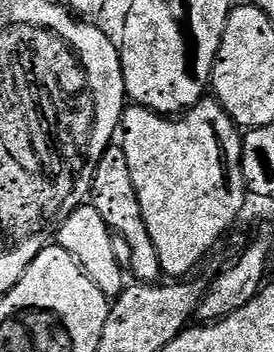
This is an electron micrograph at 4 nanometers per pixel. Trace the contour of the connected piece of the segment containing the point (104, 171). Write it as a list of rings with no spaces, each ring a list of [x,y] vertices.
[[[112,146],[105,150],[101,162],[97,162],[97,170],[93,174],[89,202],[105,218],[105,226],[125,242],[129,242],[129,272],[140,284],[156,283],[163,276],[161,258],[157,258],[157,248],[149,238],[149,230],[145,226],[145,218],[141,214],[141,202],[137,202],[137,190],[133,186],[133,178],[129,174],[129,162],[125,162],[122,147]]]

